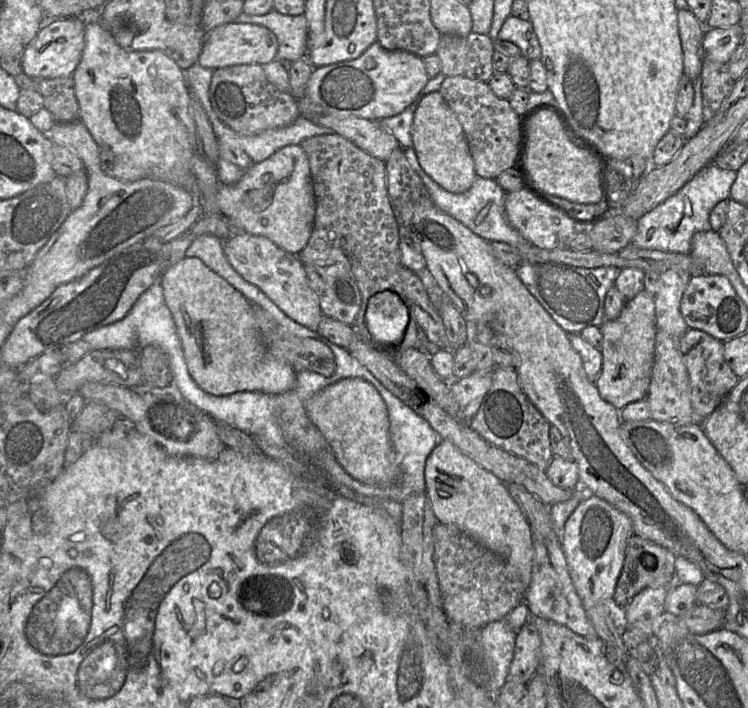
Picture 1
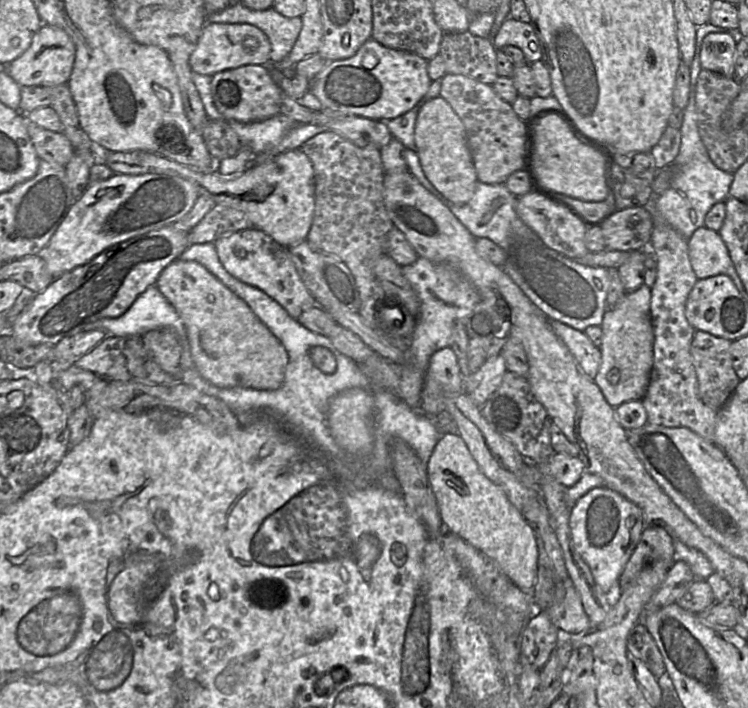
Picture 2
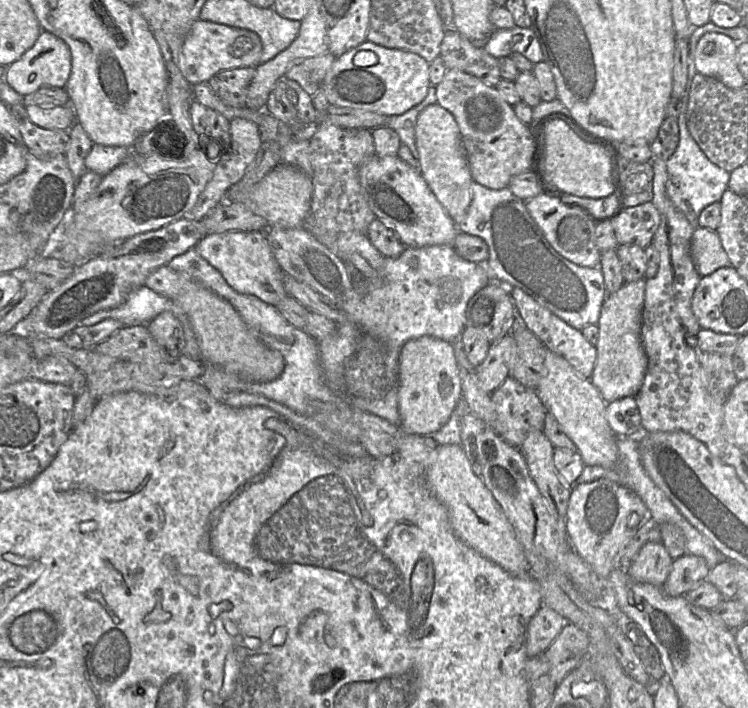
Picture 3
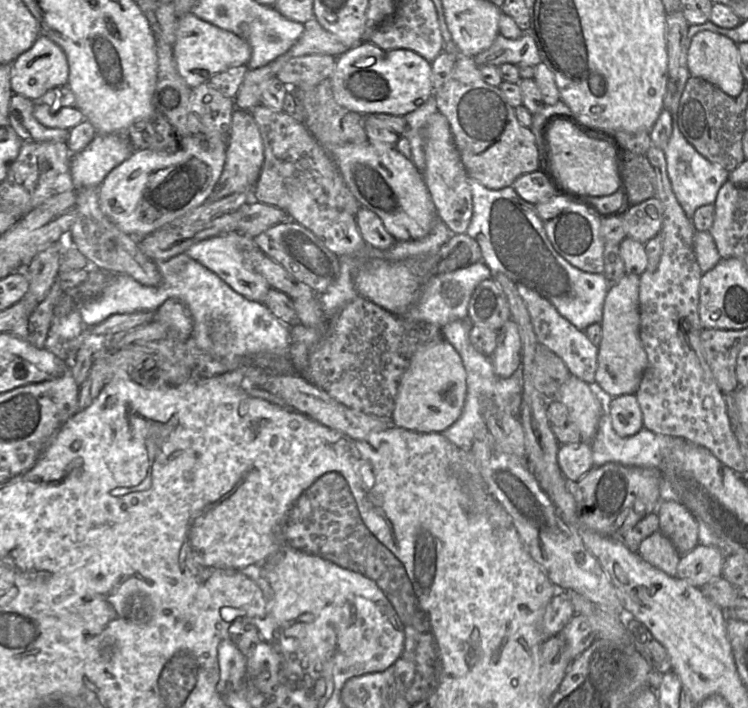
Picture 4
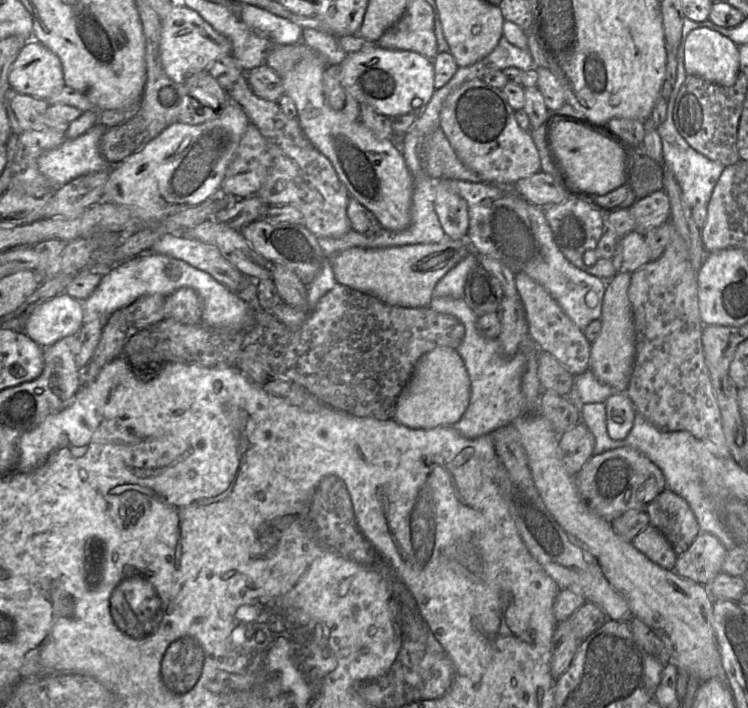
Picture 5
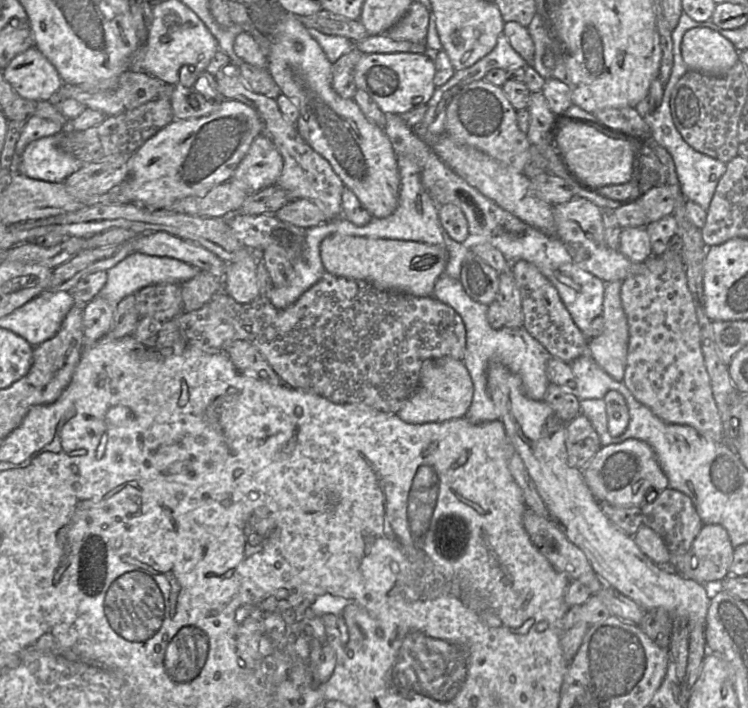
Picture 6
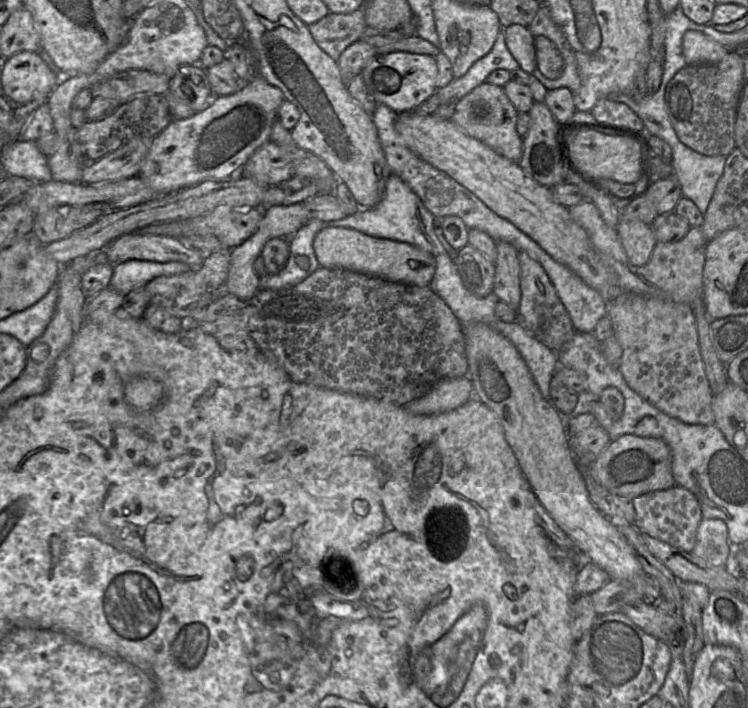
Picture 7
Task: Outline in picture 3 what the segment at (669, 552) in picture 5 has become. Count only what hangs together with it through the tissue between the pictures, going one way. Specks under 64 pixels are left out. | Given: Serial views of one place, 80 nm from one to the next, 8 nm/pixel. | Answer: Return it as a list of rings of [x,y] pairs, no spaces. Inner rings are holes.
[[[648,542],[634,558],[628,574],[634,581],[662,587],[670,574],[673,561],[662,542]]]

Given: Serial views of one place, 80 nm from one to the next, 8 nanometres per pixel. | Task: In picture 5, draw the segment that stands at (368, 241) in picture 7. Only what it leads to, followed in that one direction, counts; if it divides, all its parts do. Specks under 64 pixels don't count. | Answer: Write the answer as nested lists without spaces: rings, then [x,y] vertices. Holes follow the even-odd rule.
[[[452,239],[385,248],[352,247],[334,256],[330,264],[337,283],[392,306],[418,308],[430,304],[437,282],[472,251],[466,240]]]

